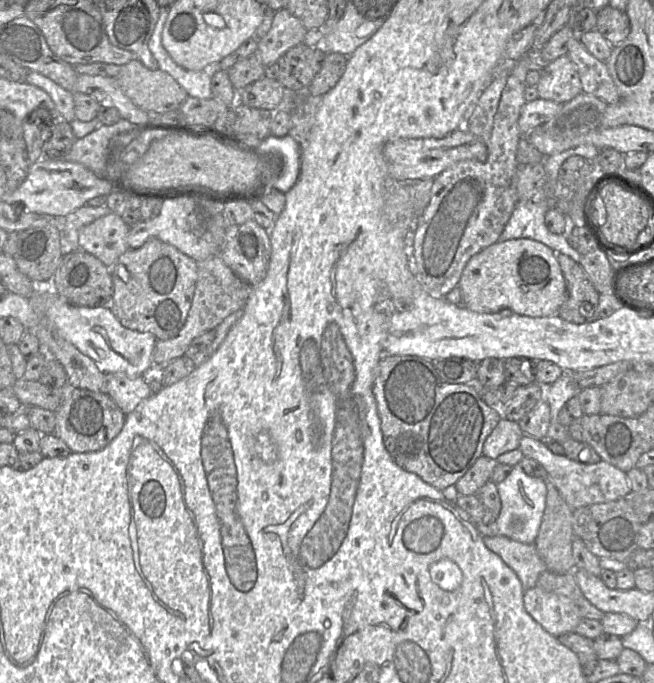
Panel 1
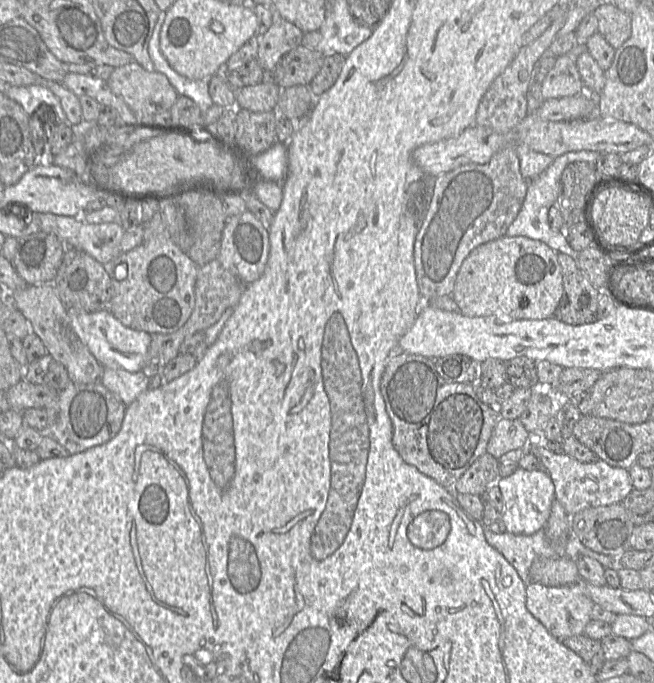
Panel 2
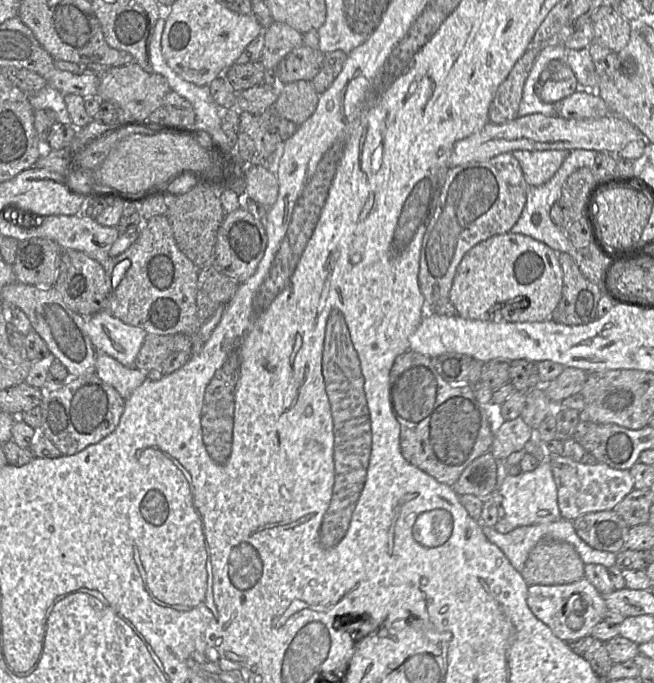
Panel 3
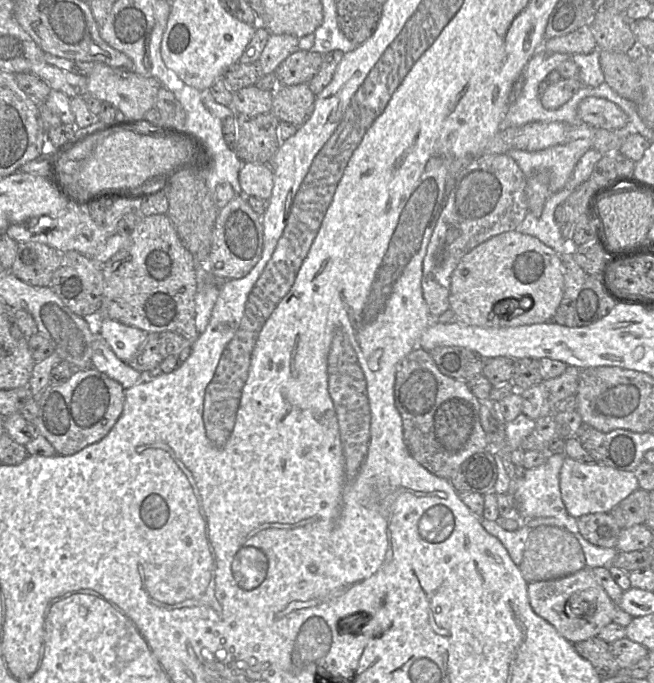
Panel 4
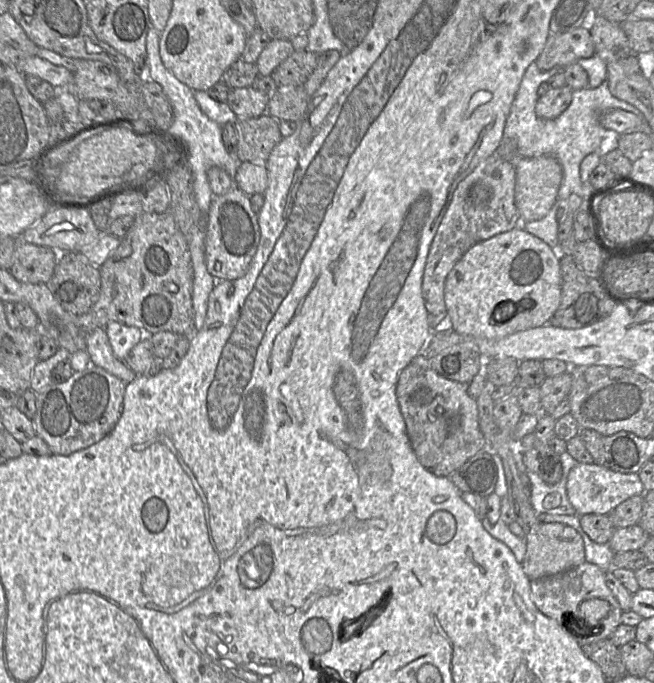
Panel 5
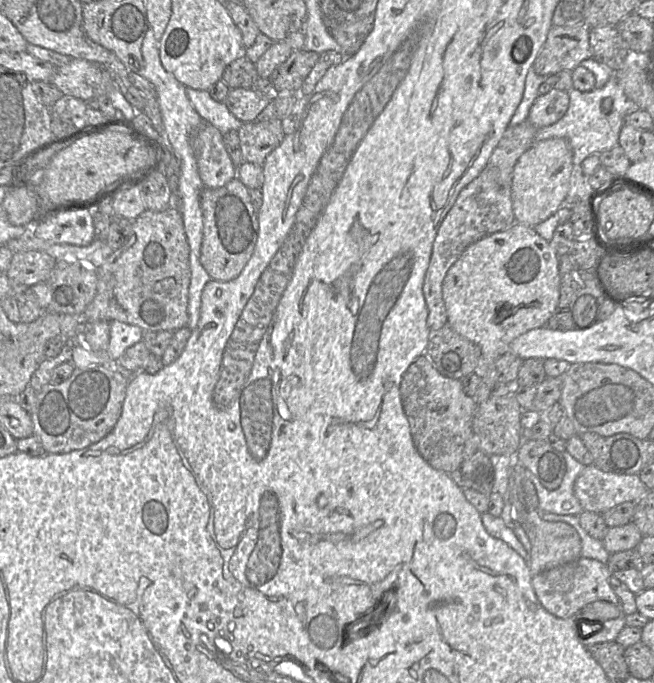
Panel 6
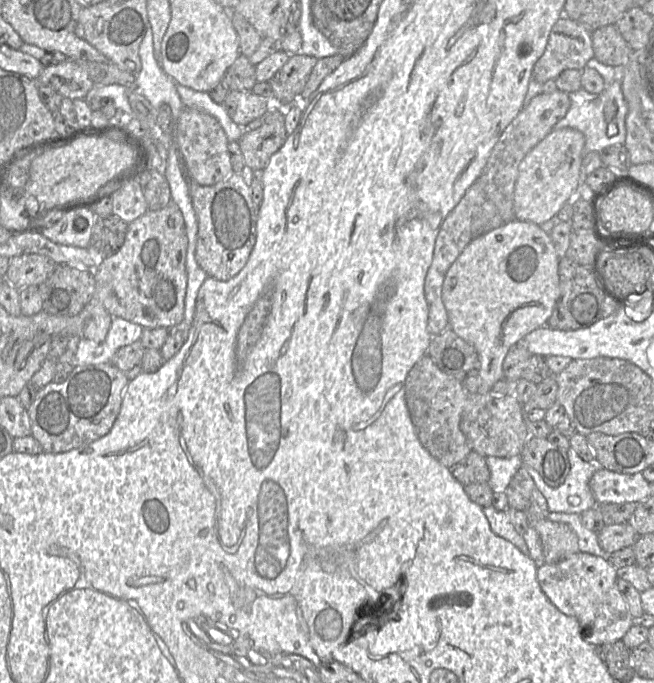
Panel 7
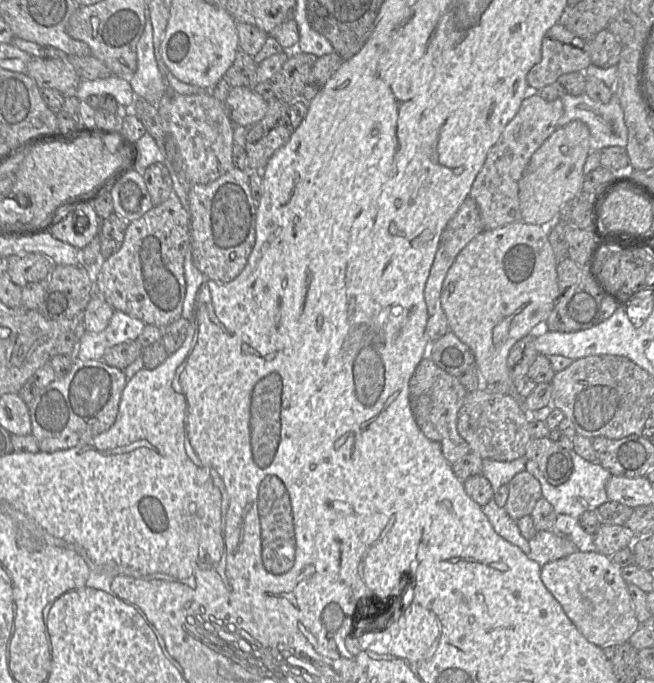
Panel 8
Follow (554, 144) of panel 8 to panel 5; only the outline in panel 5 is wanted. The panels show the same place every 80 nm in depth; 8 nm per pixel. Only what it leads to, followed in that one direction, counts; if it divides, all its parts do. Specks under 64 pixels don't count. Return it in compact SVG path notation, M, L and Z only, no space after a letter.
M552 156L518 158L514 162L515 205L521 222L540 220L558 198L563 169Z

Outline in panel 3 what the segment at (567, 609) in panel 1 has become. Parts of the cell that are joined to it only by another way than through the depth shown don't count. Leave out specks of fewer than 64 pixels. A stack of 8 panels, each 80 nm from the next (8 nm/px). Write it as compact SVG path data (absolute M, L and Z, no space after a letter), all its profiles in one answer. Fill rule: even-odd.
M586 578L562 585L530 585L528 586L527 605L557 638L566 643L591 635L593 628L603 621L608 611L601 593ZM573 595L580 596L577 601L581 600L583 603L582 610L566 615L565 606Z

